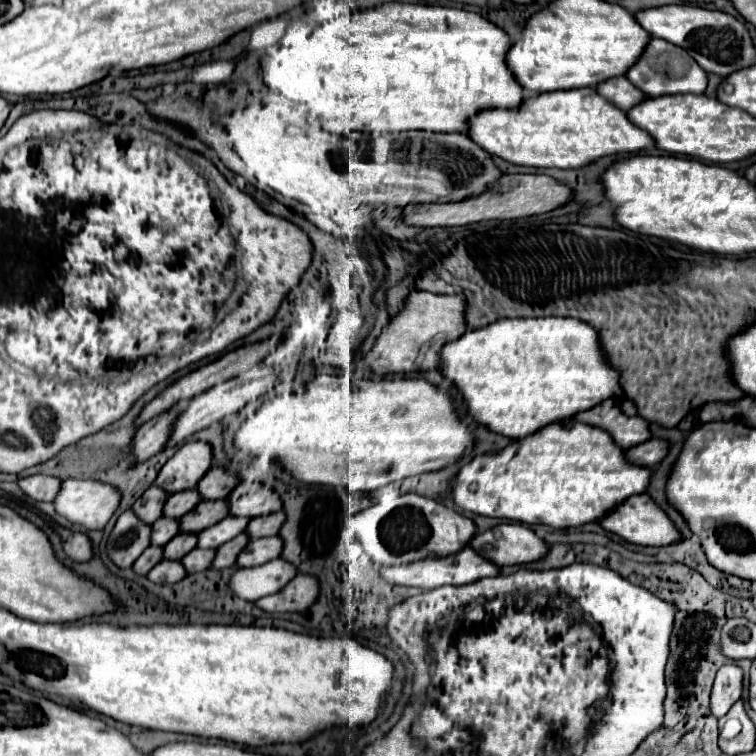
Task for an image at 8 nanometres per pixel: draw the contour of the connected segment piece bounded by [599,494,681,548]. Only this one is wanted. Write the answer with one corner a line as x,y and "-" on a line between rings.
639,494
631,500
627,500
623,506
619,506
619,510
615,510
615,514
611,514
609,518
603,518
603,522
599,522
605,530
621,536
623,540
637,544
637,546
669,546
681,540
681,532
677,530
677,526
671,522
671,518
665,514
665,510
661,510
655,500
649,494

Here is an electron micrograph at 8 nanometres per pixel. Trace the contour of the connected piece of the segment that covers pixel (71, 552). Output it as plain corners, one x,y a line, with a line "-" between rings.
75,532
71,538
65,540
65,552
75,562
87,562
93,558
93,542
87,534

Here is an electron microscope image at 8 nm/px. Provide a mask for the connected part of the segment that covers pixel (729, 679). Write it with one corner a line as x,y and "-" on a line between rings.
725,664
715,678
711,690
711,712
721,718
743,694
743,670
735,664

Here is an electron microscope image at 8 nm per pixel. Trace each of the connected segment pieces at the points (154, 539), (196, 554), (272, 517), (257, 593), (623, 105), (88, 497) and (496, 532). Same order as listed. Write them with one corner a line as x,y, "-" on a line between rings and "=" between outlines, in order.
161,516
153,524
153,534
151,534
151,544
155,546
165,546
173,536
179,534
179,520
177,518
165,518
=
195,548
195,550
191,550
181,562
183,562
183,566
187,568
187,572
193,574
193,572
201,572
201,570
211,568
213,558
215,558
215,550
201,550
201,548
=
283,510
273,512
273,514
267,514
267,516
259,516
259,518
255,518
255,520
249,522
247,534
249,534
251,538
275,536
275,534
279,534
283,522
285,522
285,512
283,512
=
275,558
255,568
237,570
231,578
231,586
239,598
255,602
263,596
281,592
289,584
289,580
295,578
295,574
297,568
291,562
=
625,76
611,78
611,80
603,82
603,84
599,84
597,92
601,96
605,96
609,102
613,102
621,110
631,110
633,106
643,102
643,98
647,98
647,94
643,94
639,88
635,88
=
65,480
55,508
61,516
87,530
103,530
121,502
119,490
113,484
95,480
=
499,524
477,534
469,546
497,566
531,564
545,558
549,550
547,544
523,524

